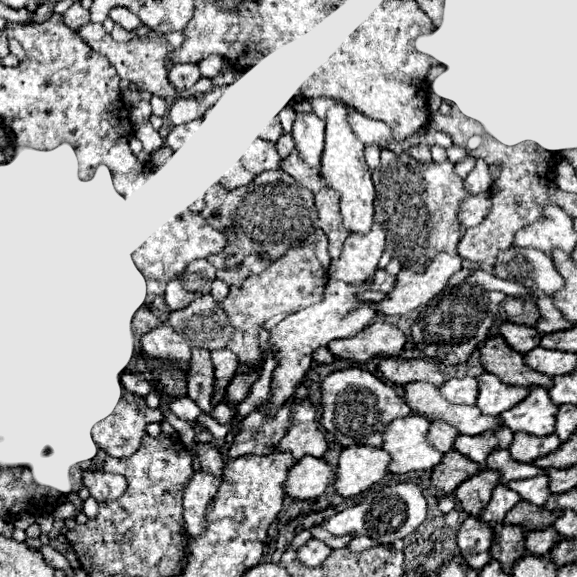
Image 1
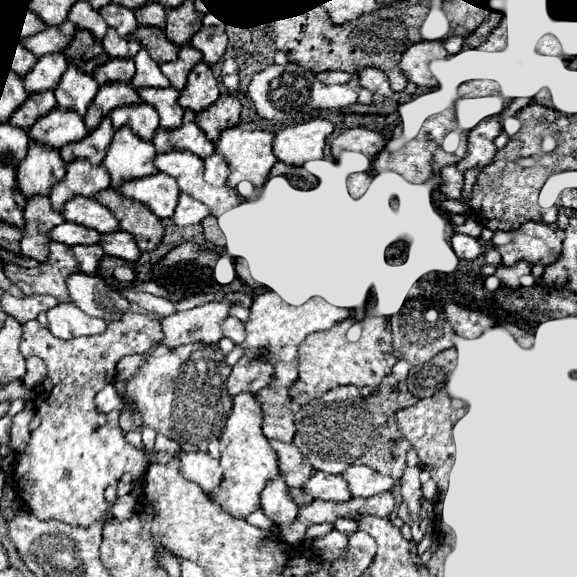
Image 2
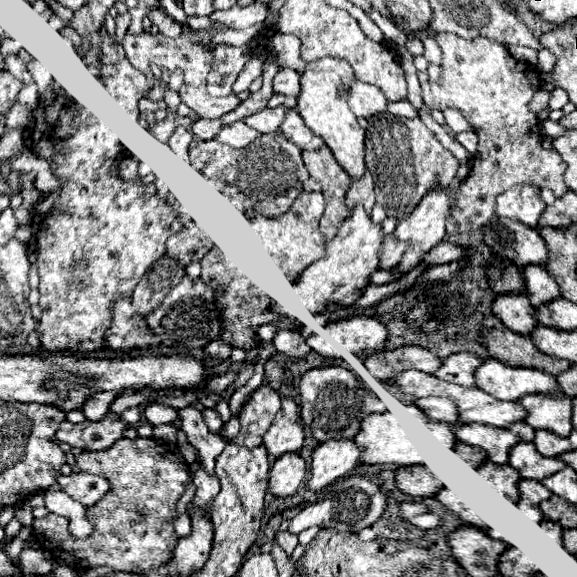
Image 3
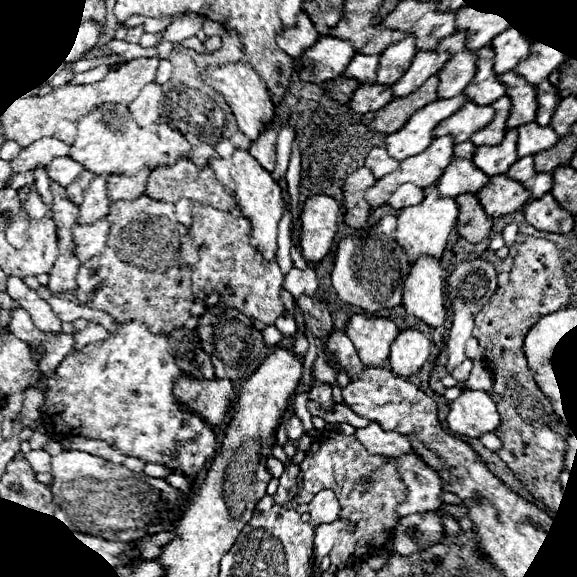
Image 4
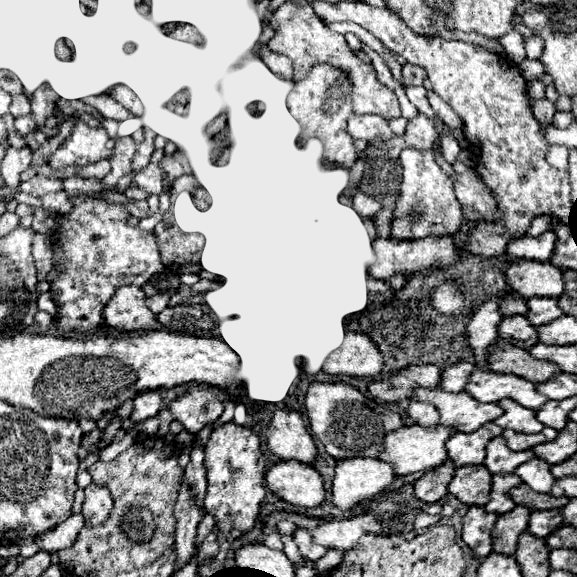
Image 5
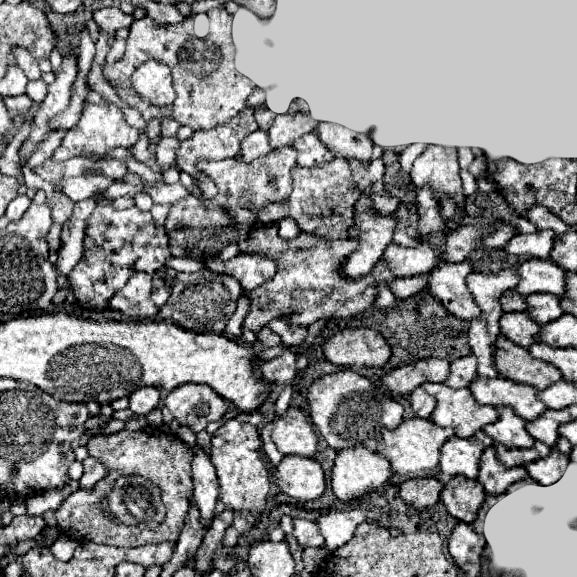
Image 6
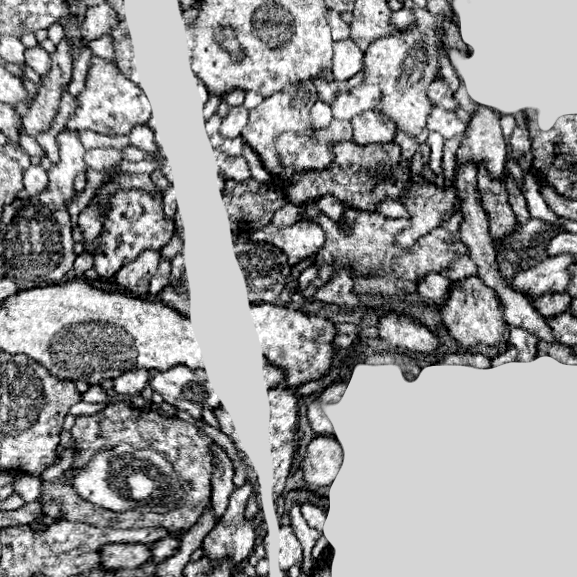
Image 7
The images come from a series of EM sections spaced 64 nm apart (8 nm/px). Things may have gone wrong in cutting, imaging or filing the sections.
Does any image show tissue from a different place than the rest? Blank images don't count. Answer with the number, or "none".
none

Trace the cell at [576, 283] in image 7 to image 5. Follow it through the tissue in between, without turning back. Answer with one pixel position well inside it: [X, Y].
[530, 279]

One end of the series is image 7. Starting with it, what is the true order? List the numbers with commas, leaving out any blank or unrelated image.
7, 6, 5, 4, 3, 2, 1

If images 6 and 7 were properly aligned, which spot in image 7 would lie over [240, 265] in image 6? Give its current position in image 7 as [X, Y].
[289, 238]

